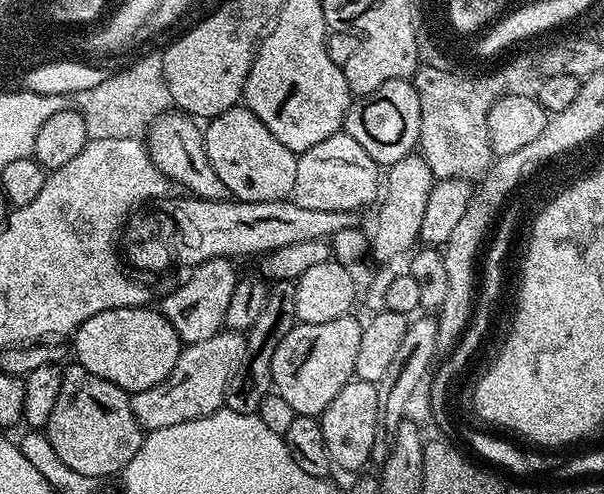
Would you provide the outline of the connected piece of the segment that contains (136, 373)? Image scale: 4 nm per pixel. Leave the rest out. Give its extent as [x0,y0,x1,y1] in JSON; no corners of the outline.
[74,305,182,395]

